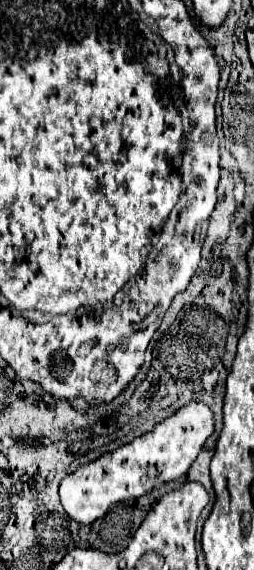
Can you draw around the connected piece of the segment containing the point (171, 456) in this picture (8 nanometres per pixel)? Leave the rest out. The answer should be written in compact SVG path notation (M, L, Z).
M190 402L182 406L174 416L156 424L154 430L146 432L144 436L138 436L130 444L120 446L114 452L108 452L68 474L60 482L60 502L66 514L80 524L92 524L94 520L102 518L112 504L148 494L156 486L156 478L148 476L150 462L158 462L158 484L182 478L196 460L202 444L212 434L212 430L214 418L212 410L206 404Z

